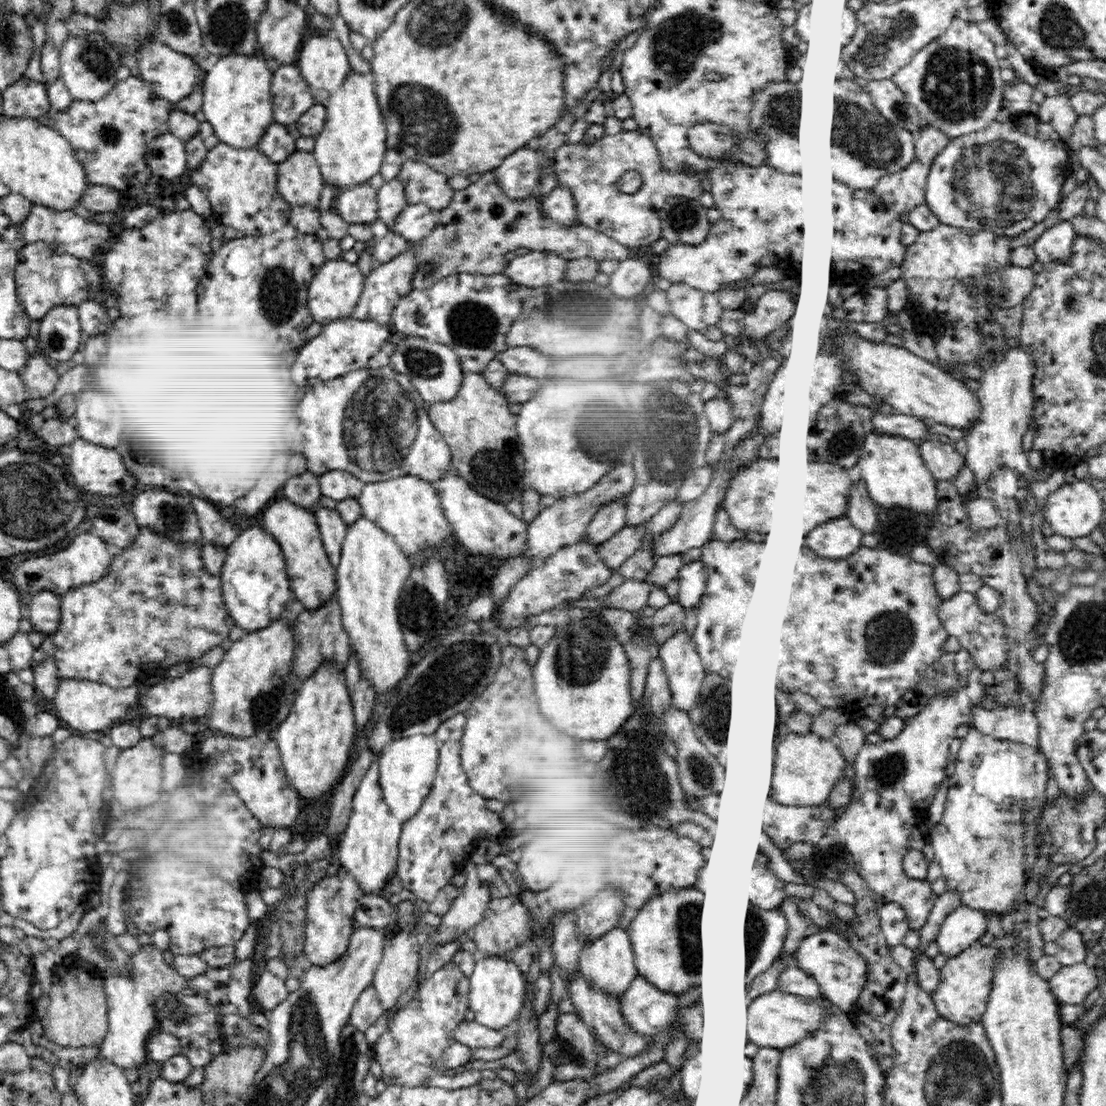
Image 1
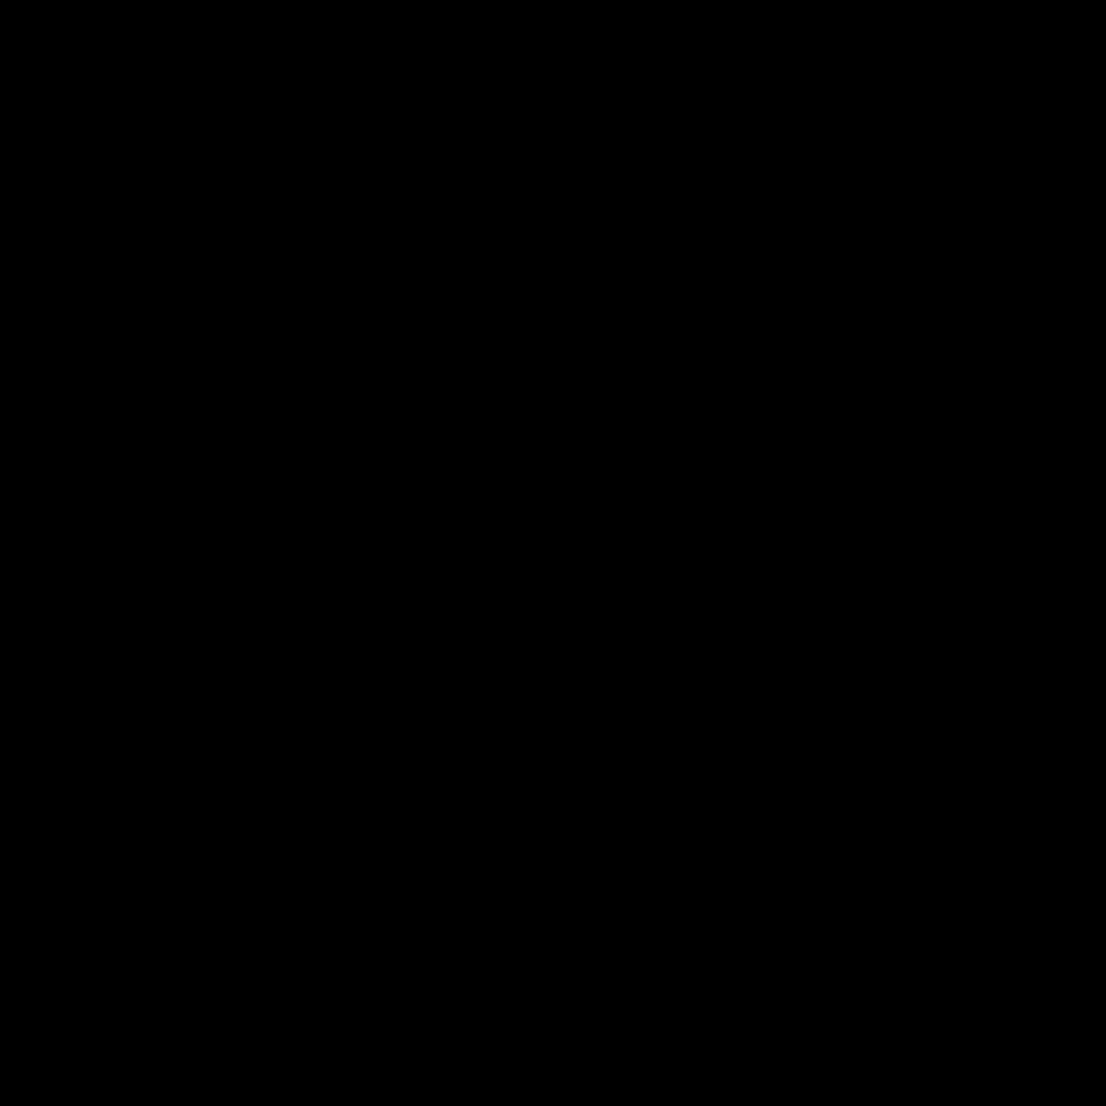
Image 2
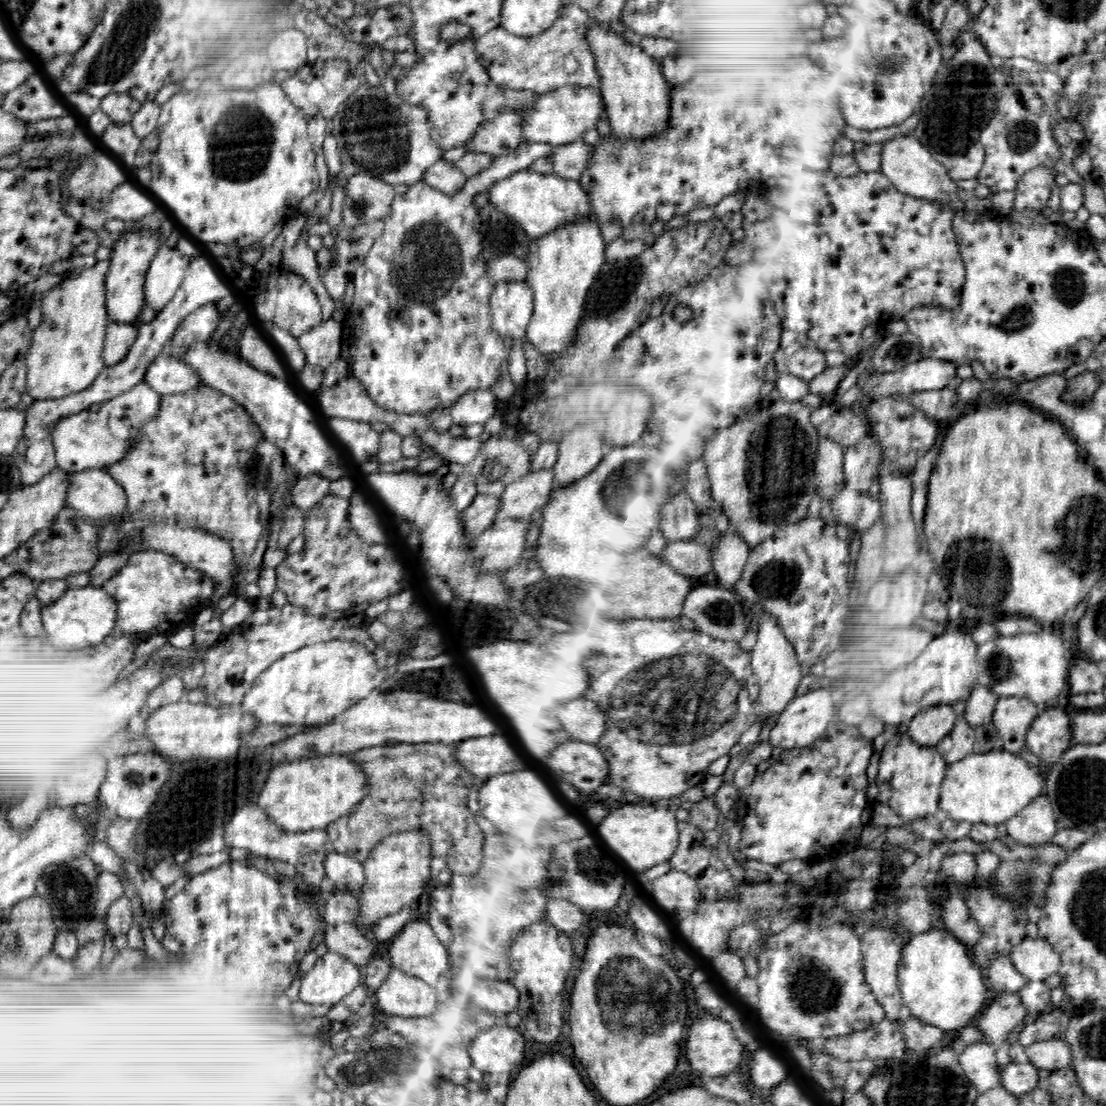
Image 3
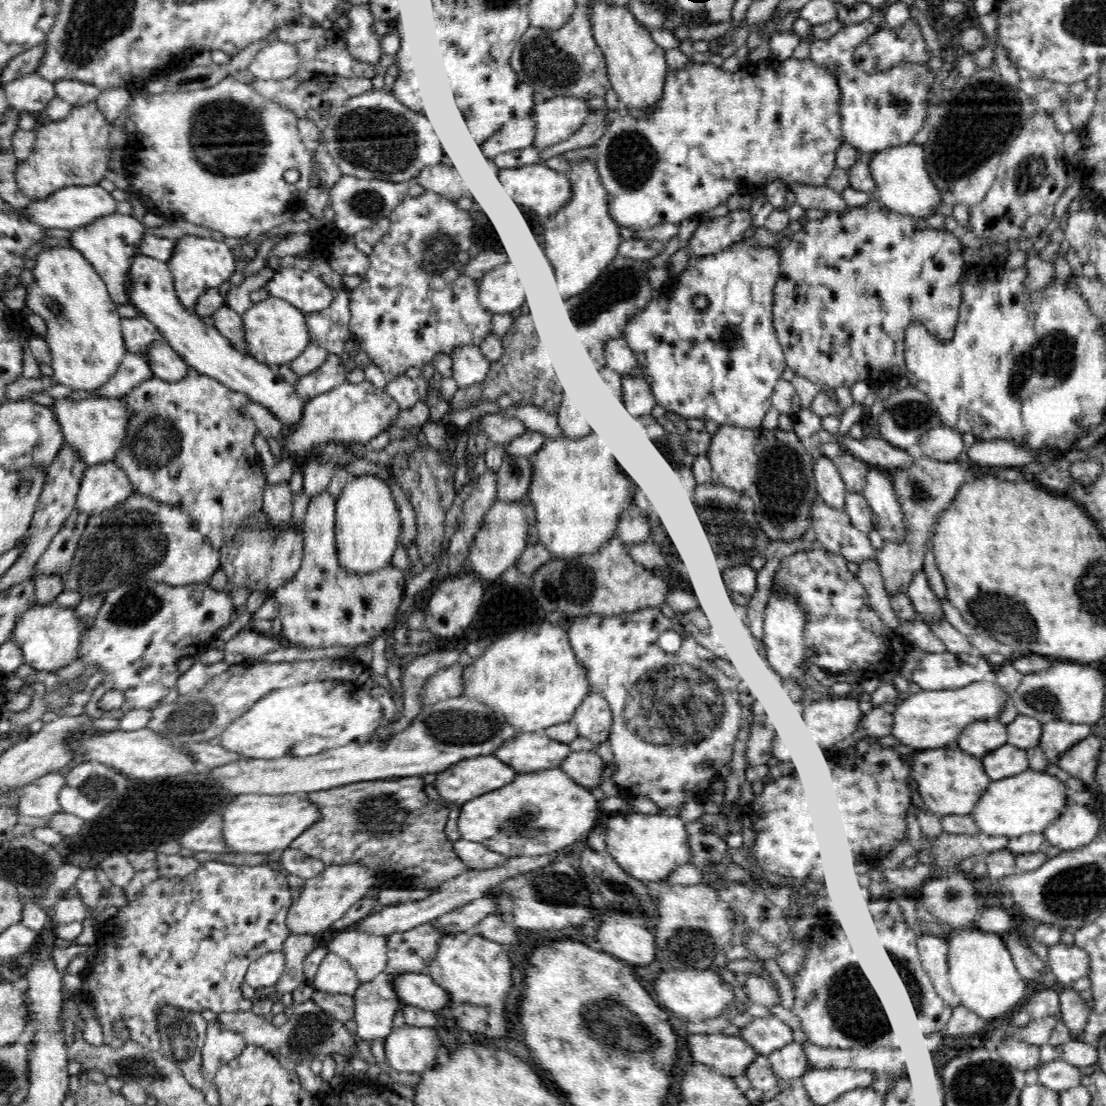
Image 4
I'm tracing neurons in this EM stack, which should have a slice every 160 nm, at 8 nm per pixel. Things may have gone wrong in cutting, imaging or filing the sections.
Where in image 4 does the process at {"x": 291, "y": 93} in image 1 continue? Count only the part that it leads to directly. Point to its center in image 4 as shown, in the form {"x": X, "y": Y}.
{"x": 1056, "y": 738}

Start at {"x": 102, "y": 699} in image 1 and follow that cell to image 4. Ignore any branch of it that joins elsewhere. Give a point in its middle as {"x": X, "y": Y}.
{"x": 334, "y": 974}

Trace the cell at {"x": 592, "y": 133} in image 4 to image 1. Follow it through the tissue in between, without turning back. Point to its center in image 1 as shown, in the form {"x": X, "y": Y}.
{"x": 852, "y": 633}

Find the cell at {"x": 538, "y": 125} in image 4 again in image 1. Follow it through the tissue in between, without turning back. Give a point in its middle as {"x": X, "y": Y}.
{"x": 1004, "y": 397}

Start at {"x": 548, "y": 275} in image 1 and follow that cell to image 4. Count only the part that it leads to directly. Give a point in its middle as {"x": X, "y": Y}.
{"x": 830, "y": 485}

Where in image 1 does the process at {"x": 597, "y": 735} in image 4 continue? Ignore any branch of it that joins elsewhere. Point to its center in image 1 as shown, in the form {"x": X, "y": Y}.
{"x": 341, "y": 484}

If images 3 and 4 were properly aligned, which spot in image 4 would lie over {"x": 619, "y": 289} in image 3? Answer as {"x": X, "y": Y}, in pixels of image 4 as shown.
{"x": 642, "y": 273}

